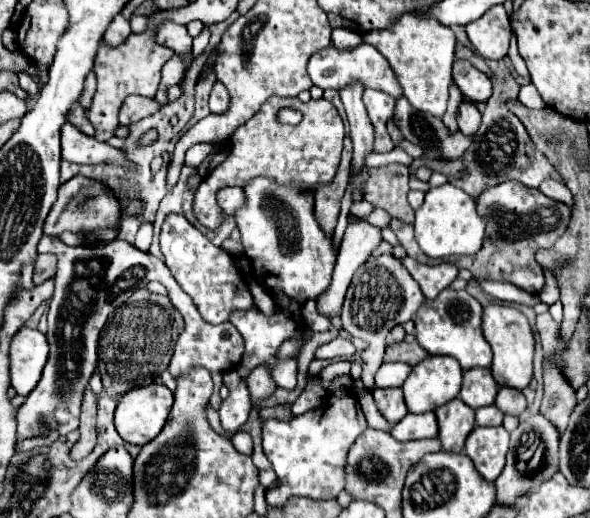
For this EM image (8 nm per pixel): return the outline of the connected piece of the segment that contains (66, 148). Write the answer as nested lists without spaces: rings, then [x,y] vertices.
[[[68,120],[62,126],[62,158],[74,164],[116,164],[128,170],[138,170],[124,150],[82,134]]]

